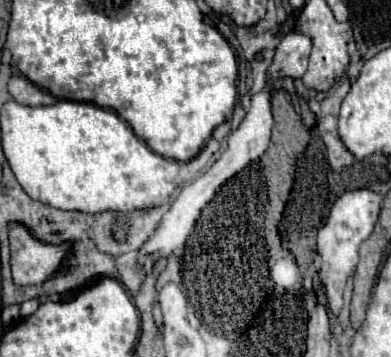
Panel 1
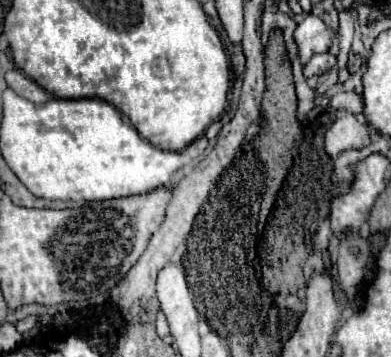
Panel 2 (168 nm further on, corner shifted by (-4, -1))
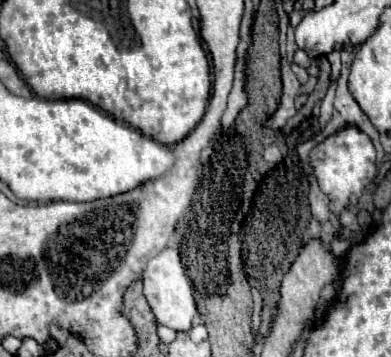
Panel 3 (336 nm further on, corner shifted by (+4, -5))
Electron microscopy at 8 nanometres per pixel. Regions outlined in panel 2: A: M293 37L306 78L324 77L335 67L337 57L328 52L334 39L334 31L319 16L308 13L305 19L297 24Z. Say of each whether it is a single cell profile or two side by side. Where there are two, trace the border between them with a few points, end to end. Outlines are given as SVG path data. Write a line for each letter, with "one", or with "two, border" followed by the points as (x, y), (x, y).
A: two, border (327, 52), (314, 54), (304, 66)

